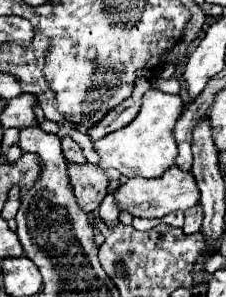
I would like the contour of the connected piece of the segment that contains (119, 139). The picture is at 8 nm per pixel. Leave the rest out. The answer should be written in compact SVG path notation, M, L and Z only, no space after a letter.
M149 89L143 95L141 109L137 117L123 129L105 135L95 143L101 155L101 169L113 167L125 177L159 177L163 175L177 157L177 141L173 137L175 121L183 113L183 101L179 95L169 95L159 89Z

